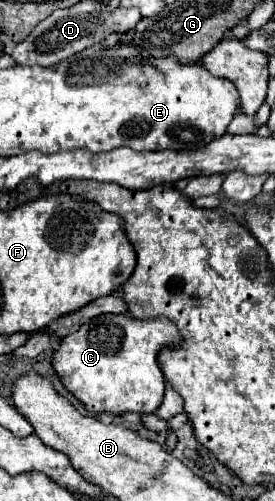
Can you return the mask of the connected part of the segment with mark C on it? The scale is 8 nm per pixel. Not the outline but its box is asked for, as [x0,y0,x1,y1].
[52,314,182,416]

